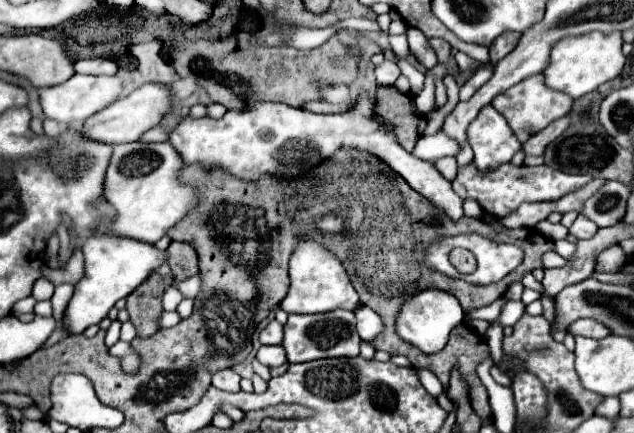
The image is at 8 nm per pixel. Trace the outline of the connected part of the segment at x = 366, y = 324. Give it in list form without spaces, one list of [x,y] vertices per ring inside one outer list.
[[[358,306],[354,310],[354,314],[358,318],[358,326],[356,328],[358,328],[358,334],[360,334],[362,340],[374,340],[374,338],[378,338],[382,334],[384,322],[374,310],[370,310],[366,306]]]

